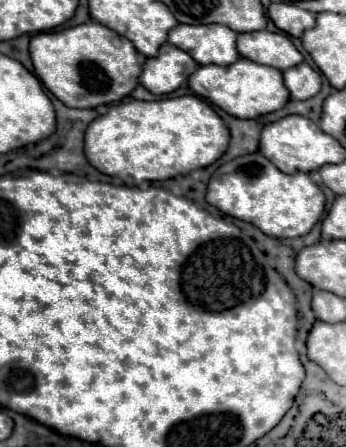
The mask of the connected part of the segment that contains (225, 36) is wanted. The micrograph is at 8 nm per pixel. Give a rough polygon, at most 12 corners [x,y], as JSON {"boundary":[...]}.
{"boundary":[[179,24],[169,44],[197,64],[239,60],[237,34],[223,24]]}

